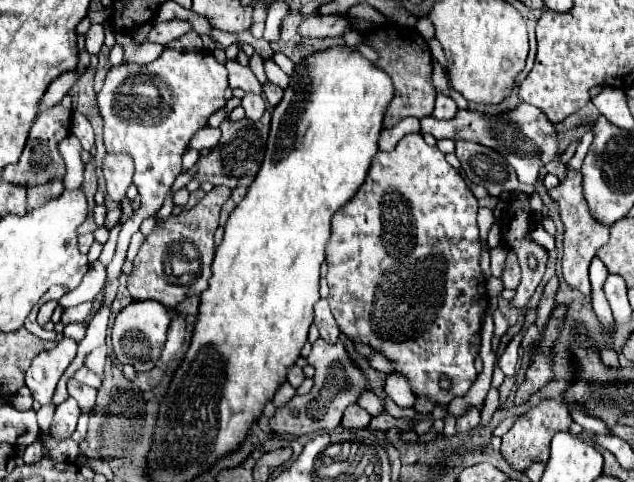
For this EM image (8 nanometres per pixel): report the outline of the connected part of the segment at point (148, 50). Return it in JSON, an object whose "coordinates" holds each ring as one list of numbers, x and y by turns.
{"coordinates":[[116,33,116,43,124,49,126,63,148,63,148,61,158,59,164,51,164,47,156,45,156,43,136,45,134,39,130,35,124,35,124,33]]}

